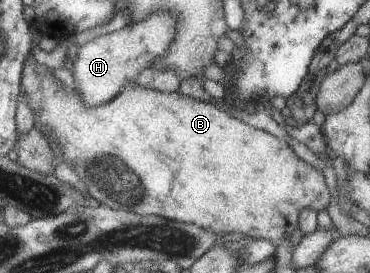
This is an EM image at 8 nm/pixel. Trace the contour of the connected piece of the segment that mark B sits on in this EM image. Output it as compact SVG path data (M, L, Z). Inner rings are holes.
M27 57L24 60L20 76L21 95L25 97L25 102L31 109L35 129L47 136L52 144L55 144L59 150L59 156L72 171L76 172L77 178L84 184L87 193L92 196L100 205L112 208L113 210L126 209L140 215L152 214L176 220L177 222L186 222L204 228L206 231L215 233L219 239L224 233L242 233L246 239L258 238L270 240L274 245L279 244L281 239L290 237L292 230L297 227L298 214L305 207L312 208L316 213L326 209L330 201L330 193L324 184L322 171L317 171L308 163L300 160L292 151L292 148L284 143L277 136L269 134L266 130L252 127L250 124L234 118L224 110L217 109L210 102L194 100L190 96L185 96L176 91L161 92L142 86L136 86L132 83L127 84L112 99L106 103L97 106L85 106L83 99L76 93L68 95L66 86L67 80L63 75L55 73L54 70L38 64L34 58Z

